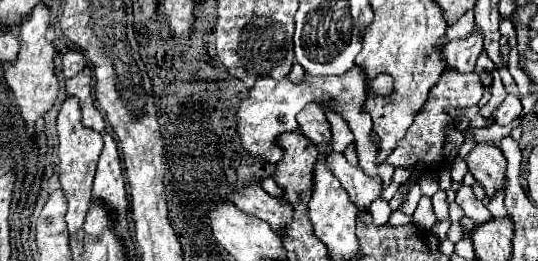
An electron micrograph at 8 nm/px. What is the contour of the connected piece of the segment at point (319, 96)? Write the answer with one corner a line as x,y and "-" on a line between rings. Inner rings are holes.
355,66
353,70
347,70
341,76
311,76
305,74
303,80
299,82
291,82
289,78
259,78
255,82
255,86
251,88
249,96
241,102
239,112
237,112
237,132
241,136
243,148
253,154
259,156
267,162
279,162
281,154
285,150
281,150
281,146
277,146
277,138
283,132
293,132
299,130
297,126
297,112
305,108
305,104
309,102
323,102
327,108
331,108
335,114
339,114
349,128
355,134
355,144
357,144
357,156
359,156
359,166
367,176
375,176
381,178
381,186
389,186
393,182
393,172
395,168
389,166
387,162
377,164
377,148
375,144
369,140
369,132
371,132
371,118
369,114
361,112
361,102
365,100
365,74
361,74
361,66

